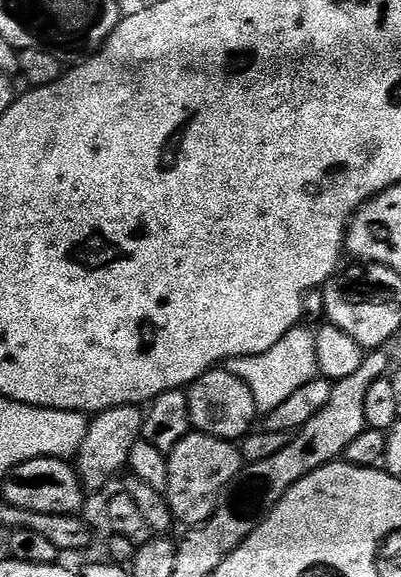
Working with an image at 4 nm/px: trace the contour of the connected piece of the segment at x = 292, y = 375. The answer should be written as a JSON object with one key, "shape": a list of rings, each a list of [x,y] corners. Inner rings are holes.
{"shape":[[[298,327],[287,331],[271,351],[263,351],[259,355],[234,357],[228,362],[227,368],[234,373],[247,387],[251,387],[251,395],[255,395],[258,414],[264,415],[275,411],[287,400],[290,395],[295,395],[299,387],[318,380],[317,360],[315,359],[315,332],[312,328]]]}

